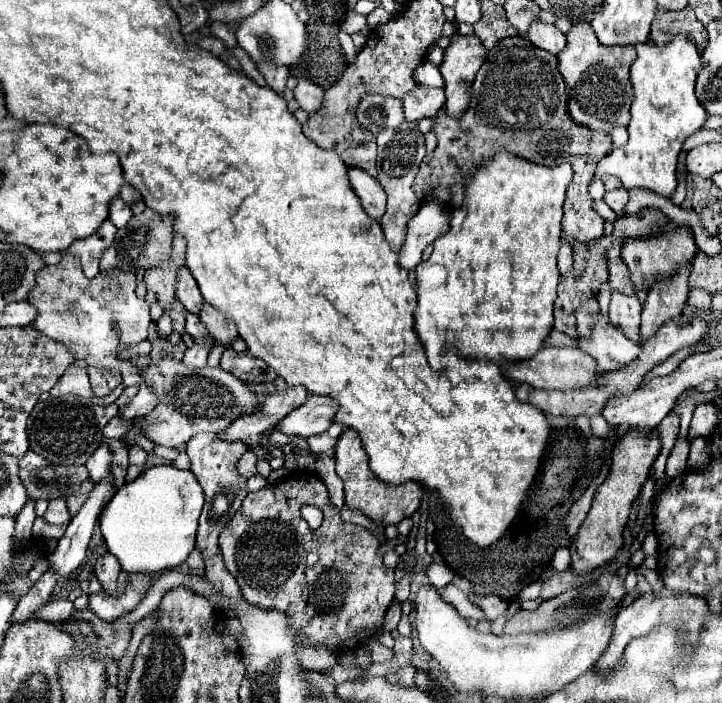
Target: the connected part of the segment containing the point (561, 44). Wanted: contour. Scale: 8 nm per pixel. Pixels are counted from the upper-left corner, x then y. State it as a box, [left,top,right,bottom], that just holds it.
[528,22,566,54]

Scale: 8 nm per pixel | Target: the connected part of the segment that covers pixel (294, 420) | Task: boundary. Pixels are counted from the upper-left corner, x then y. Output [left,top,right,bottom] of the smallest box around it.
[276,394,338,438]

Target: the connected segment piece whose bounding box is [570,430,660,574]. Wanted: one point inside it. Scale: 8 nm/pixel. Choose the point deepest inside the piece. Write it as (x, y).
(599, 540)

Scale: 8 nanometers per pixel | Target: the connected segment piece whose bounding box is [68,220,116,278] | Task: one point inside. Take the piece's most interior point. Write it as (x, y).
(89, 250)

